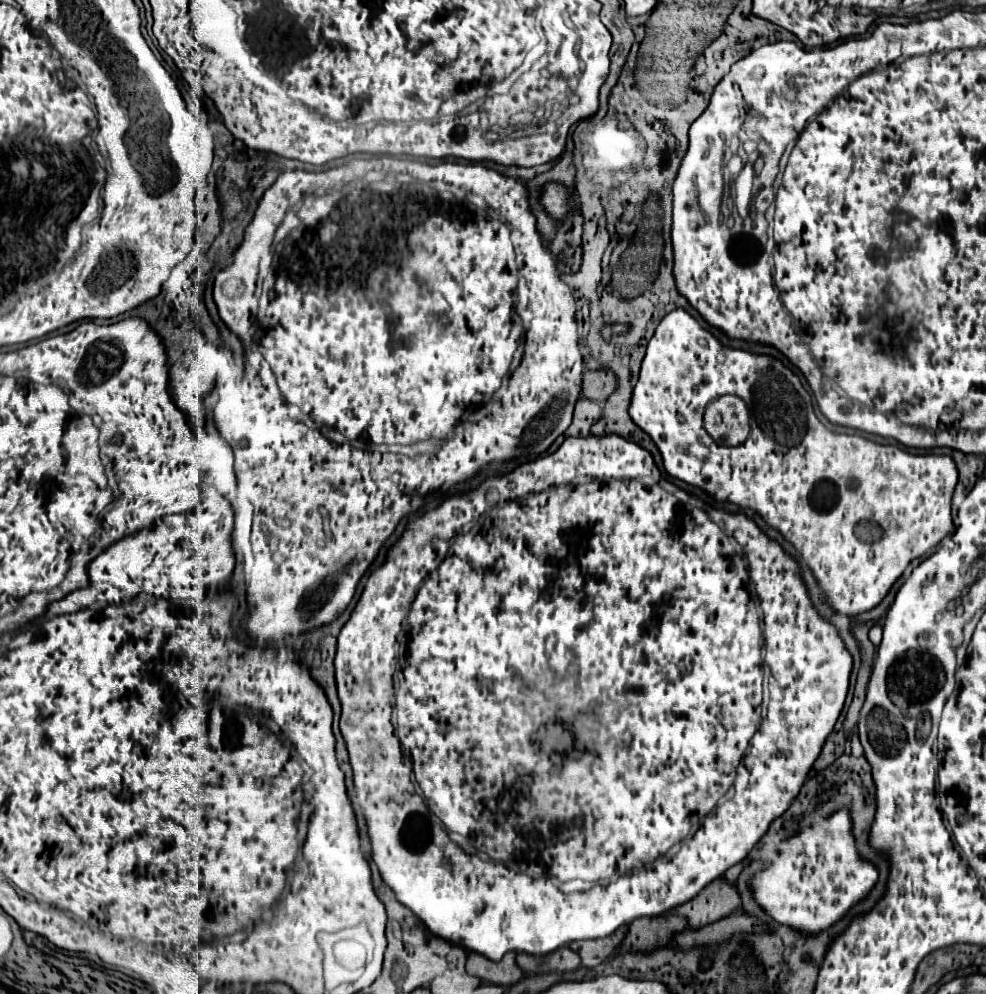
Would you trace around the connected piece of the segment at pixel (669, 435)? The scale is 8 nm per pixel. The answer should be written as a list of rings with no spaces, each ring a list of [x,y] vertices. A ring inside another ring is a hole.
[[[683,309],[671,311],[657,325],[641,363],[629,415],[651,435],[671,477],[701,487],[717,501],[753,507],[771,527],[779,529],[811,567],[819,587],[837,613],[855,617],[877,607],[913,559],[925,555],[943,537],[955,531],[951,521],[951,495],[957,485],[957,467],[951,457],[911,455],[895,445],[879,445],[859,435],[829,431],[815,417],[811,395],[789,367],[769,355],[753,355],[723,347]],[[747,385],[751,385],[753,395],[757,387],[757,397],[753,397],[751,403]],[[725,393],[735,393],[747,401],[753,429],[743,445],[705,445],[705,429],[701,425],[703,411],[709,401]],[[861,521],[871,525],[855,529]]]

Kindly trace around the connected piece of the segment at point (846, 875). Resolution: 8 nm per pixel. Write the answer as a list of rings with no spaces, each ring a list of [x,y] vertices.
[[[847,809],[781,843],[779,857],[751,879],[755,899],[777,923],[807,933],[819,933],[833,925],[855,901],[861,901],[875,883],[877,869],[857,855]]]

